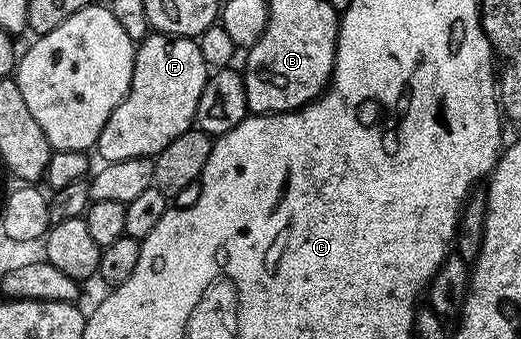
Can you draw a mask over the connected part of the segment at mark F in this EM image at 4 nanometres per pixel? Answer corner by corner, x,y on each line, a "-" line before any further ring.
150,32
133,54
131,87
123,103
111,111
111,119
107,119
97,140
95,149
101,152
100,160
152,159
171,139
179,139
183,131
194,128
206,76
207,66
194,38

